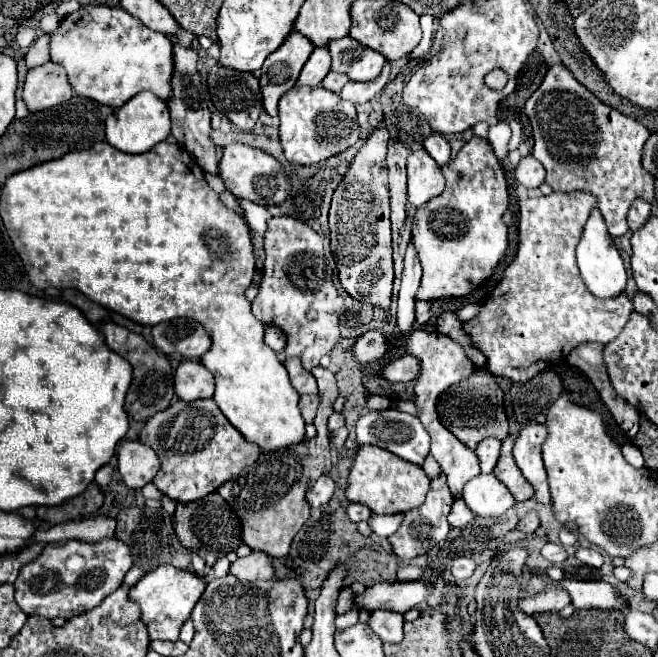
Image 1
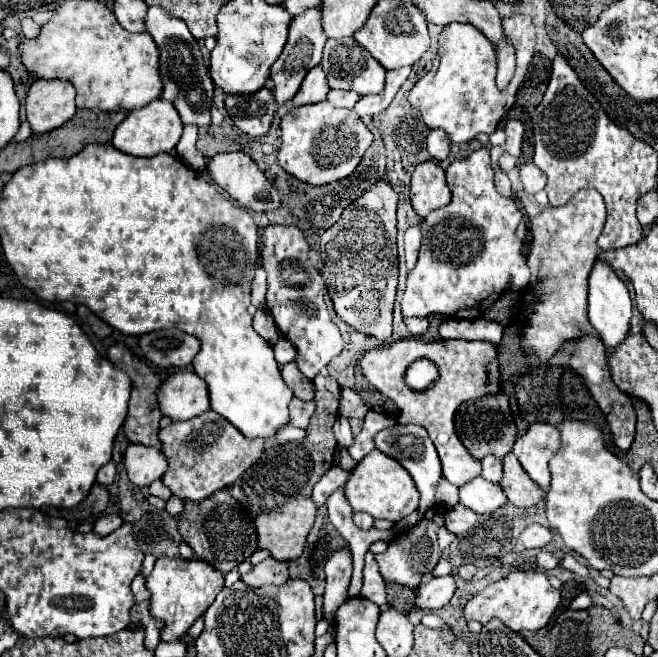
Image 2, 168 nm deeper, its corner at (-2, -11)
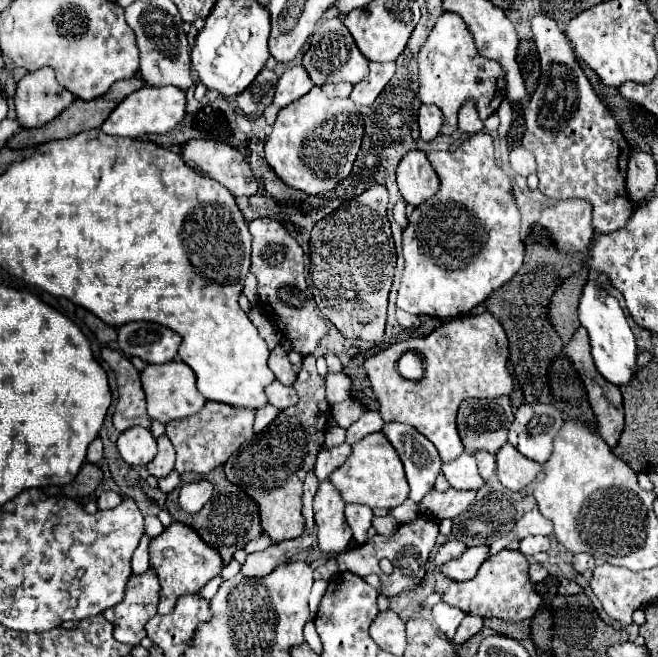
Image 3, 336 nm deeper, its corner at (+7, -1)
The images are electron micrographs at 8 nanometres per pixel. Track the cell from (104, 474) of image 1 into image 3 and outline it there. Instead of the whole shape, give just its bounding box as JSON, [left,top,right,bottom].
[86,437,102,463]

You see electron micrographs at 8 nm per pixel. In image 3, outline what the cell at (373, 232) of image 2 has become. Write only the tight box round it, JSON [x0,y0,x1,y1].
[306,185,396,343]

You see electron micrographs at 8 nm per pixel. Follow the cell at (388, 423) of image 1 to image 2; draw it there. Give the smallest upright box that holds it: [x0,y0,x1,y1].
[373,425,441,513]

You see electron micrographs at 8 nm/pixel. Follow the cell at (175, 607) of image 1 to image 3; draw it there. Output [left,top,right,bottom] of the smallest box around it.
[150,521,222,615]

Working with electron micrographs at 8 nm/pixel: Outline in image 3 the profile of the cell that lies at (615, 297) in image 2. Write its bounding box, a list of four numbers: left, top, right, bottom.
[578,283,638,385]

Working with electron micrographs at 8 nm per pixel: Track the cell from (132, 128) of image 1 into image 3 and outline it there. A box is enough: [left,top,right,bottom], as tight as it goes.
[102,85,186,139]

